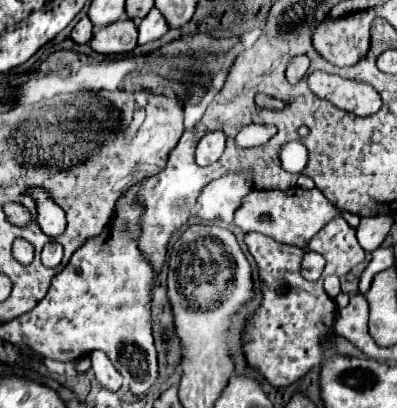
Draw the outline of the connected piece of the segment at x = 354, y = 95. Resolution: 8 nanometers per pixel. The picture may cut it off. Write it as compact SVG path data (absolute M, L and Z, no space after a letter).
M313 71L307 83L317 97L327 99L339 109L355 113L359 117L369 117L381 107L381 96L367 83L347 81L325 71Z

